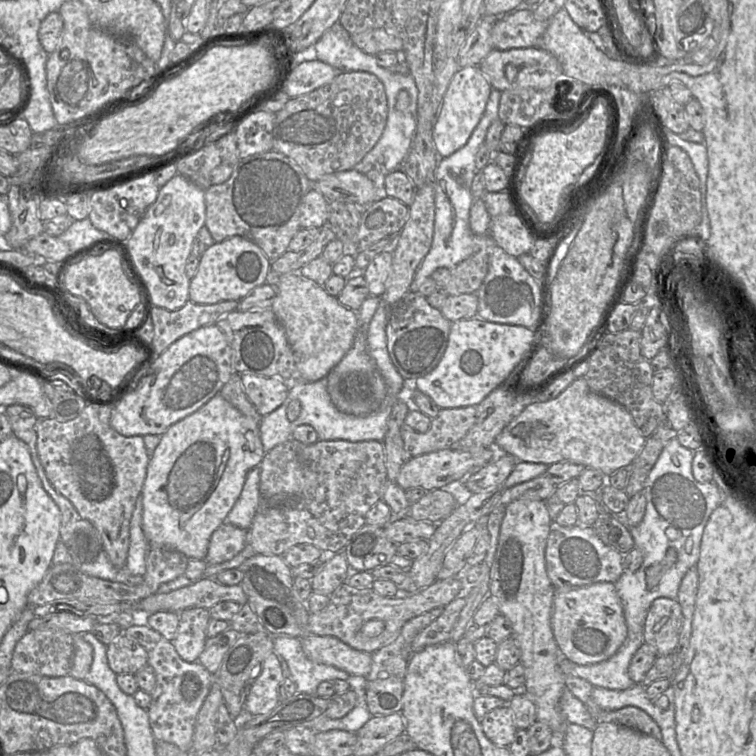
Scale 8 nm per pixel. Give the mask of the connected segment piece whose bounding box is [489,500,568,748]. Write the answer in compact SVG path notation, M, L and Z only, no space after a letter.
M515 500L507 506L490 571L489 595L495 599L500 613L507 617L512 624L513 634L511 637L515 639L521 650L520 664L525 670L525 693L536 705L537 721L544 722L551 729L553 746L563 748L568 722L560 711L559 701L565 688L565 675L559 667L560 652L551 627L553 598L556 588L548 577L545 561L545 550L551 523L552 520L544 500Z

